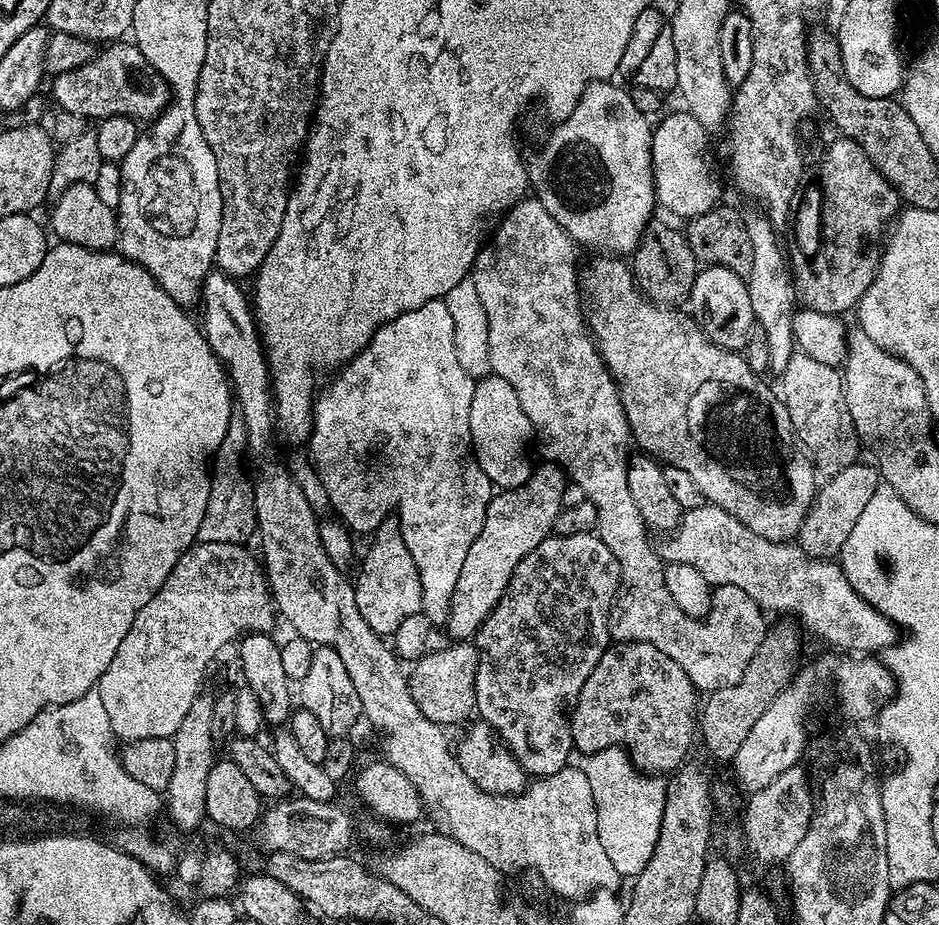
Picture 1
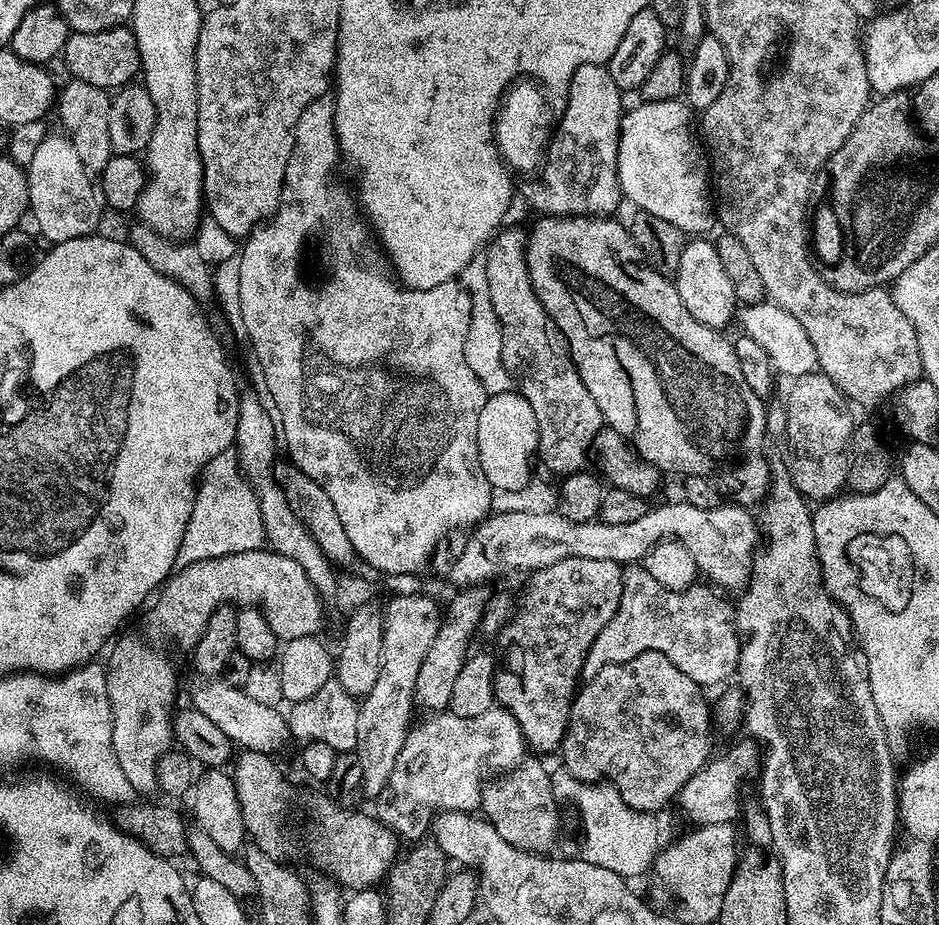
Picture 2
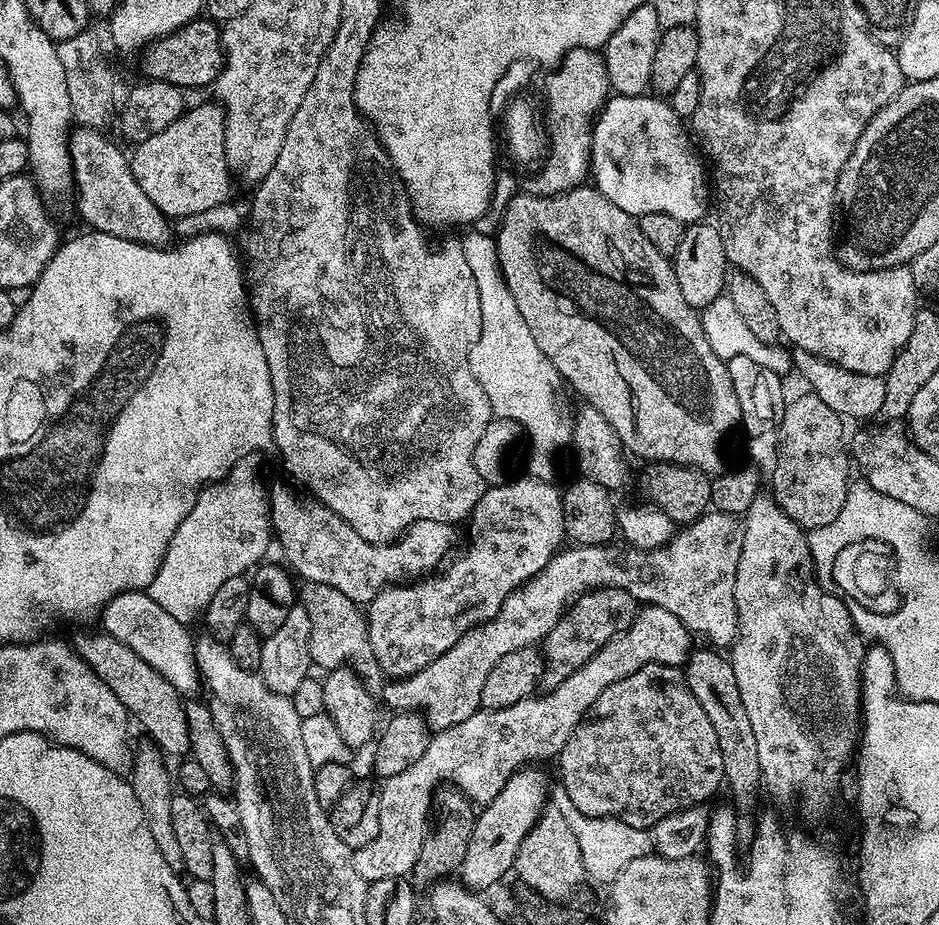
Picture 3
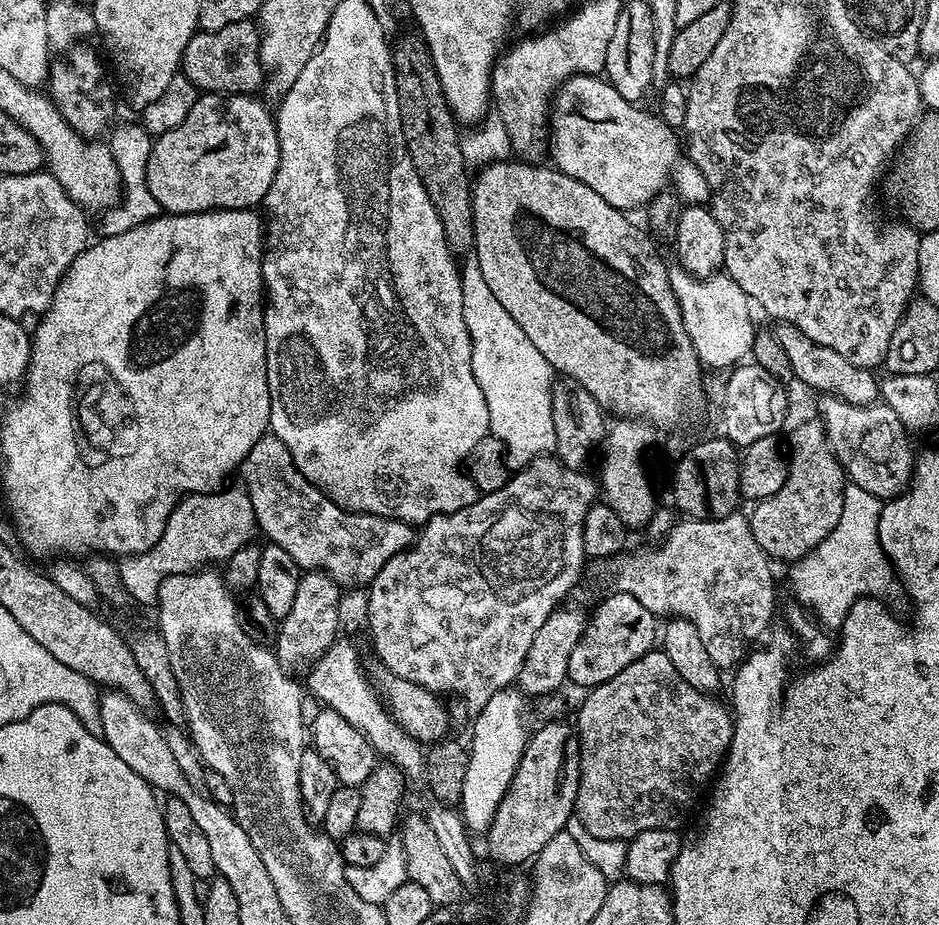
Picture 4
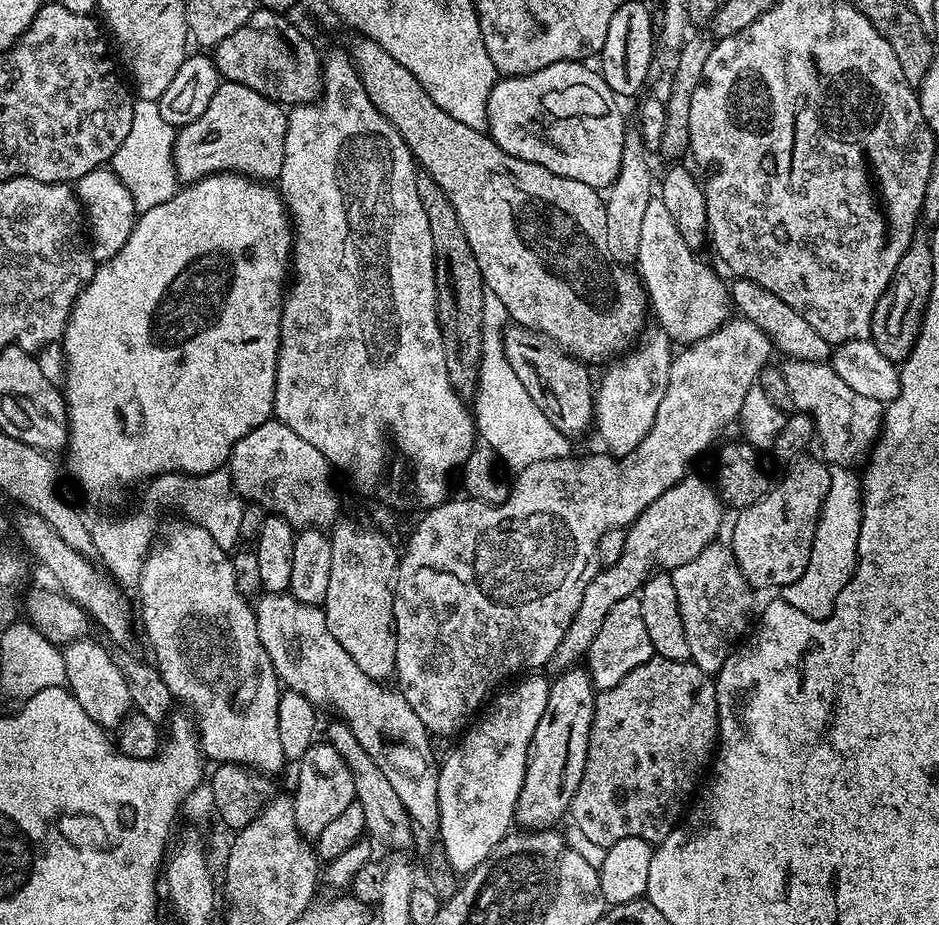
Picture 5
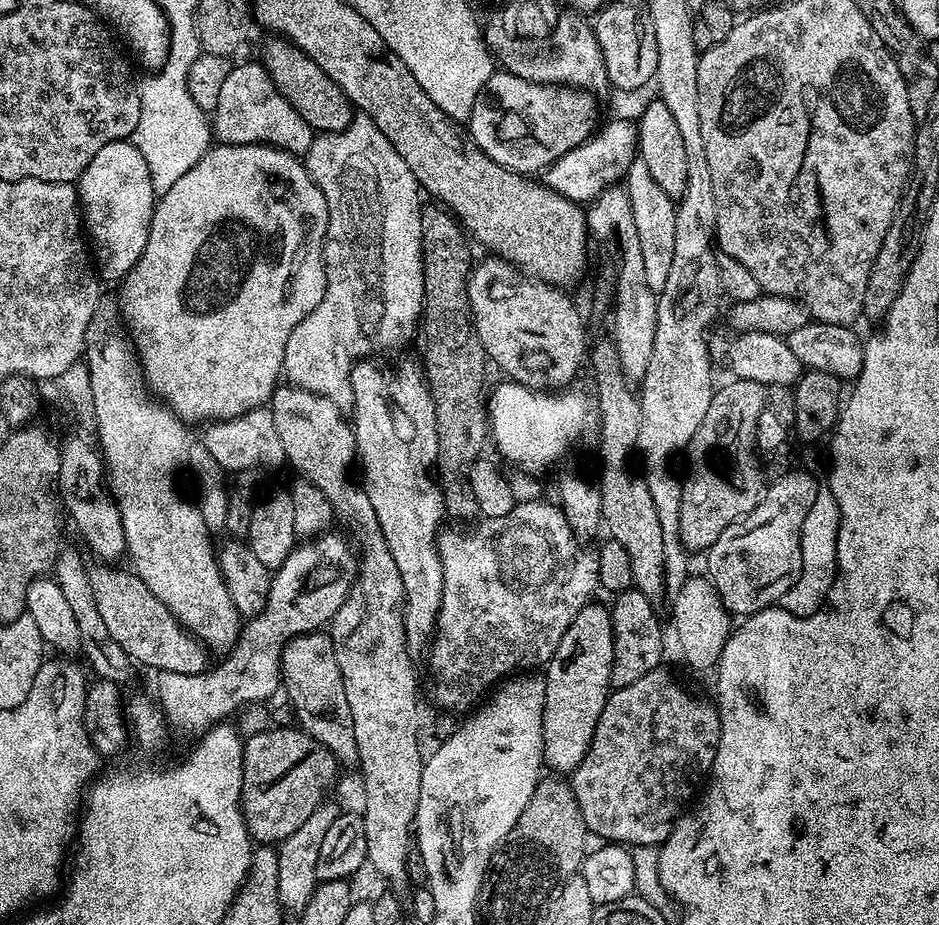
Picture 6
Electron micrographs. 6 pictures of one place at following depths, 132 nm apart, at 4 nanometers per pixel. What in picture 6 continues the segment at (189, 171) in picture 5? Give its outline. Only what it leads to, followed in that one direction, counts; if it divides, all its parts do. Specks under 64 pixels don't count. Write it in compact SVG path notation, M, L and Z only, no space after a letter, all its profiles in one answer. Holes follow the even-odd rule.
M237 63L226 78L214 113L214 136L221 144L271 144L303 157L310 150L314 129L276 89L263 63Z

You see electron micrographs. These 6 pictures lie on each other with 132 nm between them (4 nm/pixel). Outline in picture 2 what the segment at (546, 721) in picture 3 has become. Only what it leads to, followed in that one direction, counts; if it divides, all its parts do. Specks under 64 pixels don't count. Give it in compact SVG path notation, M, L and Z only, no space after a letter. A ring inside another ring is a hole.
M643 566L625 567L622 602L618 602L614 618L594 638L583 675L589 678L598 674L604 664L630 662L630 658L638 658L647 649L666 654L686 678L698 685L720 684L731 676L733 679L740 666L742 637L736 630L733 605L727 604L719 591L708 588L693 586L687 592L666 590ZM493 706L486 714L478 714L478 718L454 716L448 710L428 718L417 728L407 729L402 750L398 750L398 758L388 775L386 788L392 793L383 797L384 805L378 811L380 823L397 837L405 836L408 842L419 837L416 808L475 813L485 783L525 763L522 730L502 707Z

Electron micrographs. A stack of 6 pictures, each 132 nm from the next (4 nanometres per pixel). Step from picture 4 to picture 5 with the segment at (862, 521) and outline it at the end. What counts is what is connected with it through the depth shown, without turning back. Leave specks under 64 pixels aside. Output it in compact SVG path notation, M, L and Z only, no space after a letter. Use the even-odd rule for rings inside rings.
M831 465L830 490L826 490L826 502L820 511L820 521L816 524L808 565L798 582L782 589L783 600L790 602L794 610L802 610L802 614L815 620L824 620L832 613L838 594L856 568L858 530L862 522L862 480L854 473L852 468Z

